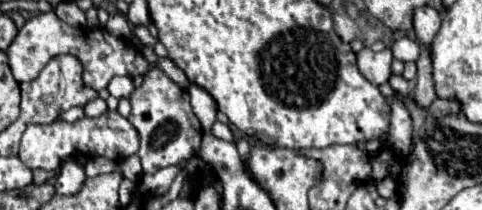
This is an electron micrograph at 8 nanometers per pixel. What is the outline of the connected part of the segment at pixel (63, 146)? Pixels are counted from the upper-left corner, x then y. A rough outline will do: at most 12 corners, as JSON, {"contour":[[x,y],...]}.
{"contour":[[118,112],[28,126],[18,158],[56,170],[70,156],[114,162],[138,152]]}

